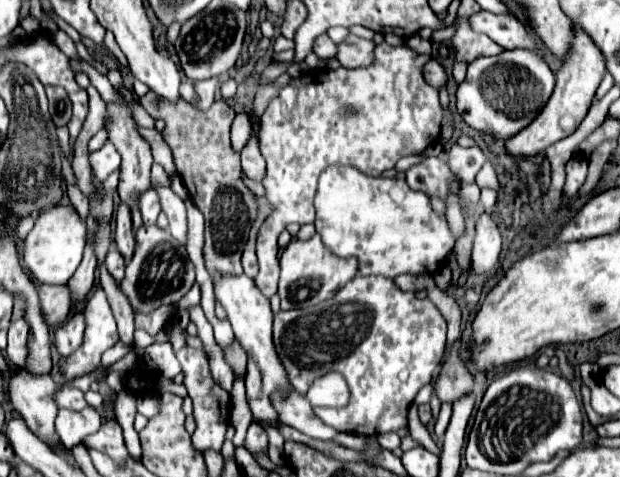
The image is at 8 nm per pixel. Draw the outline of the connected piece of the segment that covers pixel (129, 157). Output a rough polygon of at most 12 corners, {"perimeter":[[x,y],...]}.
{"perimeter":[[134,92],[108,104],[108,138],[122,156],[118,194],[142,226],[136,196],[150,188],[152,154],[132,116]]}

